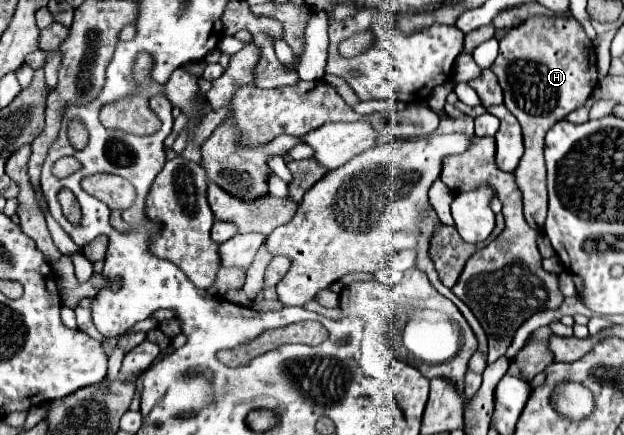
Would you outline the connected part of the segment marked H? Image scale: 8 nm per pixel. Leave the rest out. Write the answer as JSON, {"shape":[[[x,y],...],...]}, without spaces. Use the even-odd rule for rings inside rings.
{"shape":[[[530,17],[520,27],[512,27],[500,41],[500,53],[492,65],[504,91],[504,105],[518,119],[524,137],[524,155],[514,169],[516,187],[522,193],[524,219],[536,231],[546,219],[546,167],[544,167],[544,135],[570,111],[578,109],[592,95],[598,75],[596,57],[590,37],[574,17]]]}

